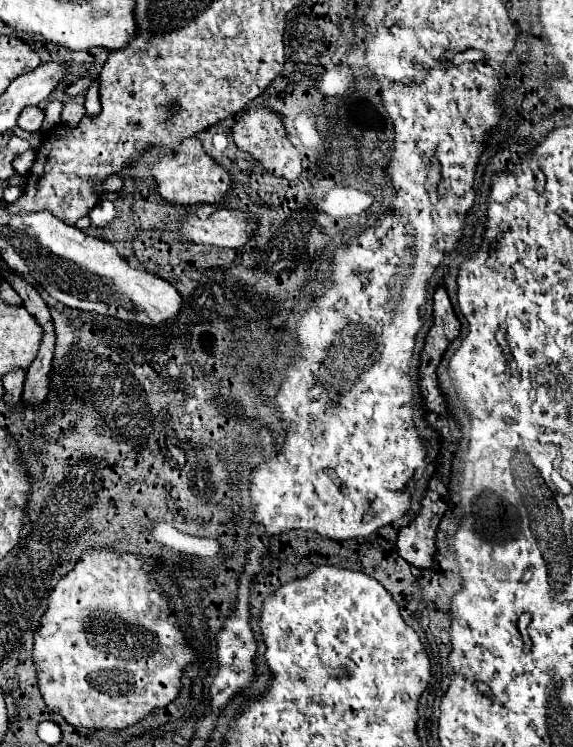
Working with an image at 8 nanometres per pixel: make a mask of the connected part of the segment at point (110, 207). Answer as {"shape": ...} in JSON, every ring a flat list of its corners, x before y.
{"shape":[[101,199,101,201,95,205,95,209,89,213,89,221,91,221,91,225,97,227,97,229,103,229,103,227,111,225,115,219,117,219,117,209,115,209,115,205,113,205,111,201,107,201,107,199]]}

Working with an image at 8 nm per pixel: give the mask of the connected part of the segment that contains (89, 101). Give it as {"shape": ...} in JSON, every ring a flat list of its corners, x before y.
{"shape":[[93,79,89,91,87,91,87,97,85,97,85,109,87,109,87,115,95,115,101,111,101,105,99,105,99,81]]}

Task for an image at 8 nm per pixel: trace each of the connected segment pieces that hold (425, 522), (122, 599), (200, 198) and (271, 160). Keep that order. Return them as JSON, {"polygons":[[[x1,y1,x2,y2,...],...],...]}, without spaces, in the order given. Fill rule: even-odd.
{"polygons":[[[423,505,417,519,403,527,397,537,397,553,415,569,431,569,433,567,433,555,437,551,435,545,435,533,439,527,443,515,429,515,429,507]],[[113,549,85,551,73,571,53,587,47,611,33,635,33,663,45,705,61,713,71,727,119,731,137,725,155,709,163,709,177,699,183,685,183,669,199,659,177,627,165,591,151,575,157,567,159,561,135,553,117,553]],[[187,137,183,147,175,151,173,157,163,157,155,167,153,175,159,185,159,193,165,201,173,205,197,205,197,203,221,203,225,195,233,189,231,175,225,167,217,165,203,149,197,137]],[[267,105,249,107,247,113,243,113,233,125,233,141,241,151,253,155,253,159,257,159,271,175,283,177,289,181,293,181,301,175,303,167,301,167,299,151,287,139,283,117,277,111,273,111,271,107,267,107]]]}

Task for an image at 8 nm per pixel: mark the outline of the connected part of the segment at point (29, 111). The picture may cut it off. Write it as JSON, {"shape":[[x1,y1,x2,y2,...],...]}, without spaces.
{"shape":[[25,107,25,109,21,111,19,119,17,119,17,125,19,125,21,129,25,129,25,131,35,133,35,131,39,131,43,119,45,119,45,115,43,115,43,111,41,111,39,107]]}

